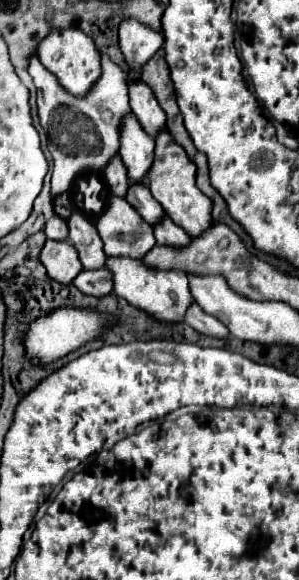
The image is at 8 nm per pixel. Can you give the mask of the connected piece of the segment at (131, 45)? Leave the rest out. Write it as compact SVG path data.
M125 18L119 24L119 46L131 66L129 78L139 78L141 66L163 46L163 36L135 18Z

